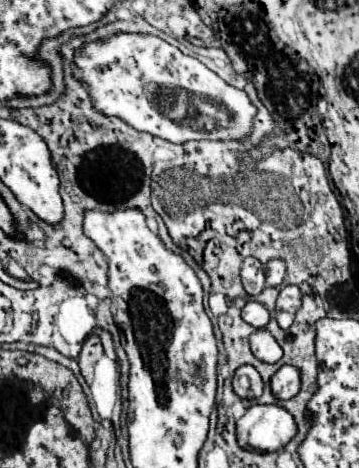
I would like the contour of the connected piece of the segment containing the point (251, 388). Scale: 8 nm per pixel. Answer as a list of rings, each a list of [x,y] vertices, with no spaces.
[[[240,366],[234,374],[232,380],[232,388],[236,392],[236,396],[246,398],[246,400],[256,400],[262,396],[262,378],[256,372],[256,368],[252,366]]]

